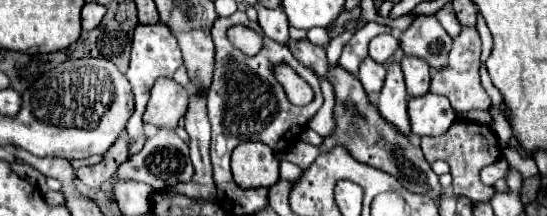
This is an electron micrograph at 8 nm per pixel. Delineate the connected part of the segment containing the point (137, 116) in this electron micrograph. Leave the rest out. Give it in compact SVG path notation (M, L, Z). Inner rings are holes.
M138 24L134 28L134 40L132 40L132 52L130 52L130 68L126 72L128 82L132 84L132 92L134 92L134 100L136 100L136 110L128 120L126 126L126 134L130 136L130 154L136 154L142 146L144 146L144 128L142 128L142 114L146 110L148 104L148 96L150 96L150 88L156 82L156 78L172 78L176 68L182 64L182 54L178 48L178 42L174 40L174 34L170 32L168 24Z

